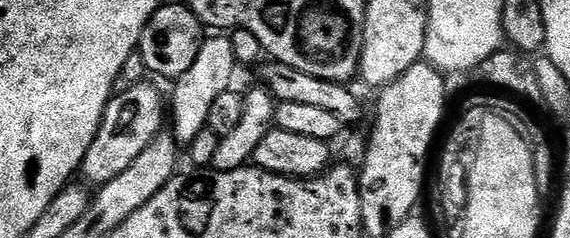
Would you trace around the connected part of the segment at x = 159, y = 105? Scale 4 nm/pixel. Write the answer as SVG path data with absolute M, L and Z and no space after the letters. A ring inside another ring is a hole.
M133 82L126 93L113 95L106 105L106 113L100 122L98 133L90 145L84 158L82 175L89 179L89 184L103 185L114 181L135 159L142 154L142 149L154 141L154 137L161 134L162 126L166 123L166 99L160 96L160 91L152 83Z

